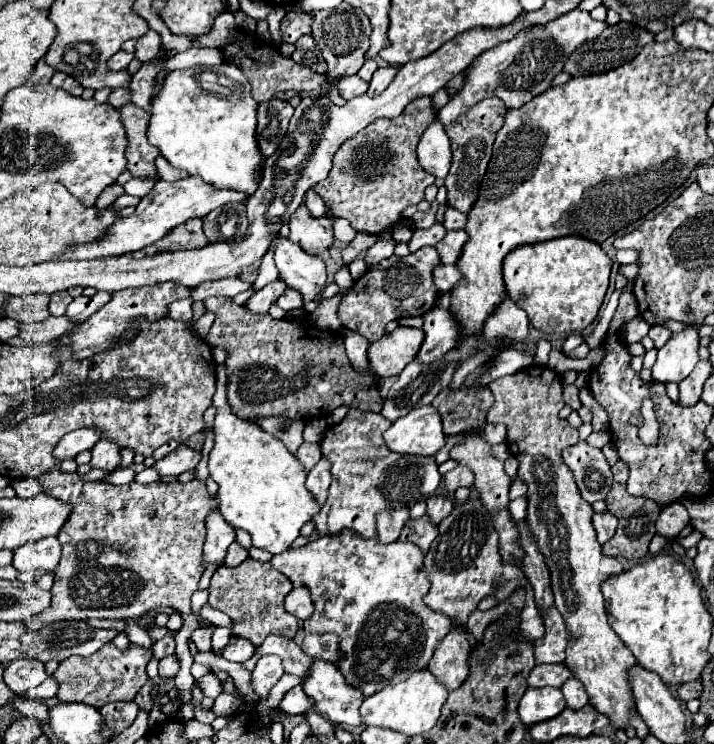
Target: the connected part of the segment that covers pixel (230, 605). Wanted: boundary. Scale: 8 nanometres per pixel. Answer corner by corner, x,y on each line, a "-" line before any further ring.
246,558
240,566
228,568
220,566
210,582
208,602
228,614
234,622
234,634
250,640
256,648
264,642
264,636
280,634
284,638
294,638
298,630
298,620
284,610
284,598
292,590
292,582
272,568
270,562
254,562

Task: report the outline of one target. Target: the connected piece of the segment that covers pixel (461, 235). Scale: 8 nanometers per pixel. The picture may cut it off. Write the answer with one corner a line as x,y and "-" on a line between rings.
452,230
446,234
446,238
436,244
436,250
440,252
440,258
444,264
458,264
462,256
462,248
468,240
468,234
464,230

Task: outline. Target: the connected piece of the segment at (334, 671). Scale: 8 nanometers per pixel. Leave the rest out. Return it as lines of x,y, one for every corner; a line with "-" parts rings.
314,660
314,666
302,686
304,692
316,702
316,712
326,714
330,722
354,728
364,726
364,720
360,716
364,694
344,680
336,664

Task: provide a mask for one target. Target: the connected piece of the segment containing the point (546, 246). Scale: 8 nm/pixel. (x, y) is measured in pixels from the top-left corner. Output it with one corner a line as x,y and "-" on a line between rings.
552,238
514,248
504,258
504,284
508,298
526,310
532,326
546,334
572,334
588,328
608,290
612,260
600,244
580,238

